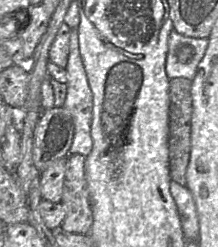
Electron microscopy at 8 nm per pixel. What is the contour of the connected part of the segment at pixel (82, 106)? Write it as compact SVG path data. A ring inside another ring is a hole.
M78 29L71 30L69 39L68 62L65 67L67 74L67 94L64 105L74 121L74 138L70 154L87 156L91 136L93 115L93 96L79 52Z

